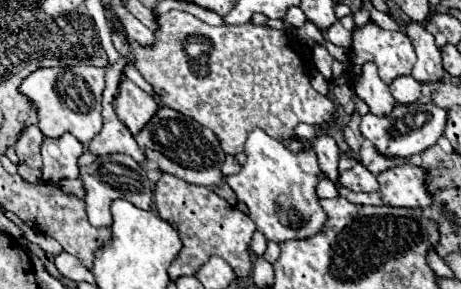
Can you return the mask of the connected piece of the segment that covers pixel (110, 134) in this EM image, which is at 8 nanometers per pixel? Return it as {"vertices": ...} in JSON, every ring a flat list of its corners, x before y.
{"vertices":[[112,66,106,74,106,88,104,96,102,96,102,118,104,118,104,128,102,132,92,138,92,142,86,144,86,150,94,156,104,156,104,154,112,154,112,152,124,152,130,154,136,162,144,162,144,154,138,148,134,136,130,134,130,130,118,120,114,108,112,108,112,98,116,94,114,86,118,86,120,80,120,70,116,70,116,66]]}

